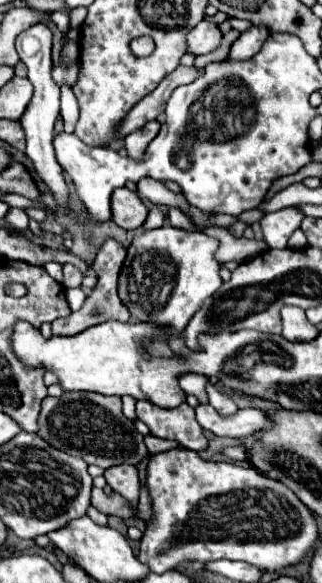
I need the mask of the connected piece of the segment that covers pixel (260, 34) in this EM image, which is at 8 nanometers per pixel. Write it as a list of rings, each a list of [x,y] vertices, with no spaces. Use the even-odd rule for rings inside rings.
[[[252,25],[248,31],[244,31],[244,33],[240,35],[238,43],[232,45],[232,51],[230,51],[228,59],[240,61],[240,59],[250,59],[250,57],[254,57],[254,55],[260,51],[262,43],[264,43],[268,37],[270,37],[268,27],[256,27],[256,25]]]

